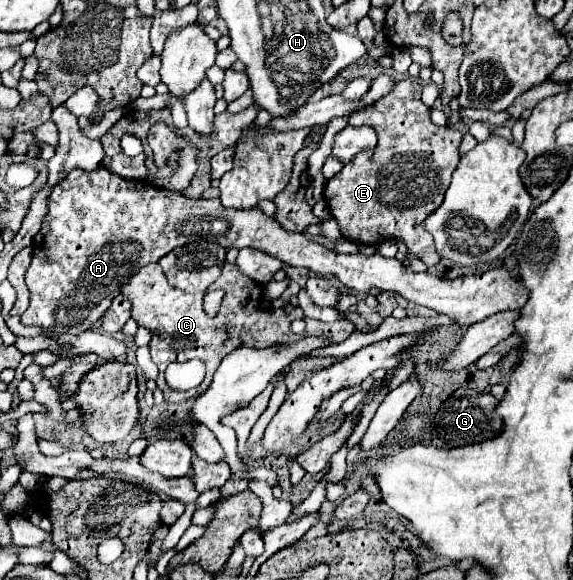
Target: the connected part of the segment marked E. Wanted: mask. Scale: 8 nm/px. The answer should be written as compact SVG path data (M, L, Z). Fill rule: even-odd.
M413 79L397 81L385 97L349 117L351 125L371 125L379 135L379 143L375 149L362 151L347 165L343 165L343 169L327 181L323 197L327 201L329 213L337 219L341 235L345 239L365 245L377 245L395 237L407 245L411 255L419 257L425 265L431 267L439 263L439 255L433 247L433 237L423 227L423 221L443 201L443 195L451 181L451 173L461 157L457 145L463 133L451 125L437 127L429 121L429 107L425 107L421 101L421 89L423 87Z

